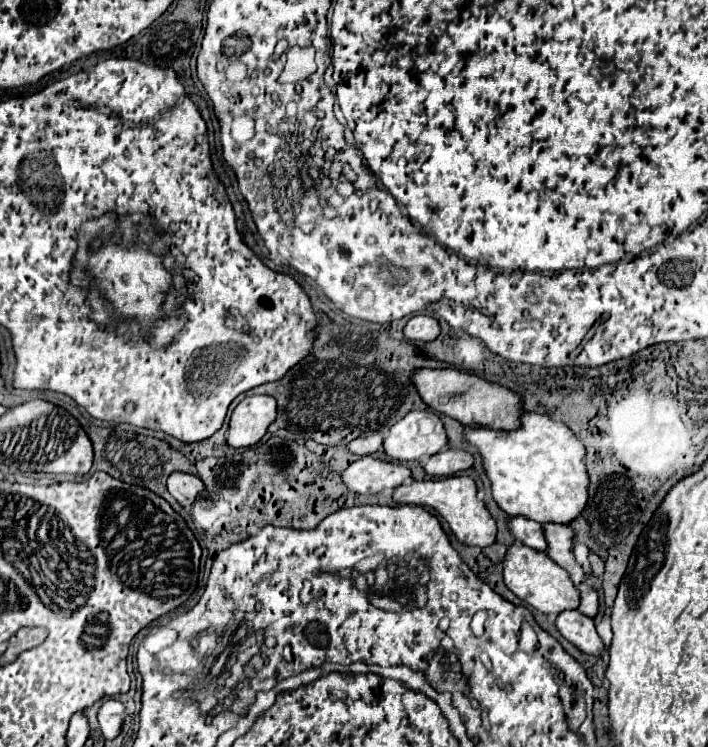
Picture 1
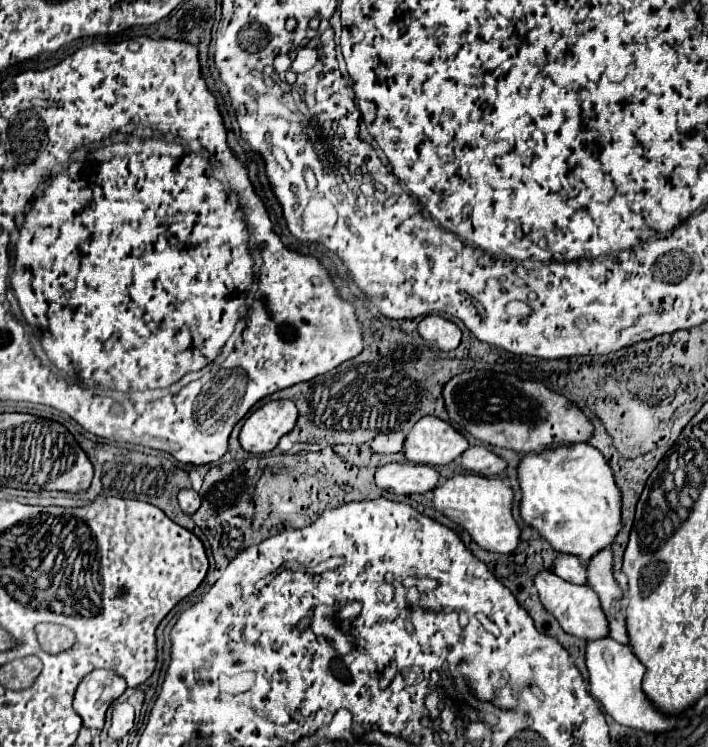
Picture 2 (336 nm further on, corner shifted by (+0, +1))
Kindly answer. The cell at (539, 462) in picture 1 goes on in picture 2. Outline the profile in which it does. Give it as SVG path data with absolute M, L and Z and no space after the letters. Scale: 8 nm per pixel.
M570 443L542 453L526 453L518 463L522 491L520 517L556 551L590 559L620 531L620 491L604 455L588 443Z

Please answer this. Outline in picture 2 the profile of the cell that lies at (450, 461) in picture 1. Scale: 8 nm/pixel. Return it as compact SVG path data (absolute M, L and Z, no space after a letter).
M482 445L468 447L462 453L460 461L466 471L482 473L482 475L498 475L506 467L506 463L498 455L494 455L490 449L486 449Z

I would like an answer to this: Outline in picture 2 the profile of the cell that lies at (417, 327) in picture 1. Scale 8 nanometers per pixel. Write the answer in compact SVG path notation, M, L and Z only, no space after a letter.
M426 315L418 323L418 333L422 335L422 339L426 343L438 347L440 351L456 349L460 343L460 337L462 337L460 329L452 321L444 319L440 315Z

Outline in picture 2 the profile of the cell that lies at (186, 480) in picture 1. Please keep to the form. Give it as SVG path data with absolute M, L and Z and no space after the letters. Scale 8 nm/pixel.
M182 489L178 493L178 503L180 503L180 509L188 515L196 513L196 509L200 507L200 495L194 491L194 489Z

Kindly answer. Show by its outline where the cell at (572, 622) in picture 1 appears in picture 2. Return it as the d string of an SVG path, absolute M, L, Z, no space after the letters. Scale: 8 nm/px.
M610 637L592 639L586 645L586 667L590 673L590 687L592 695L604 705L606 713L620 725L644 729L644 731L666 731L678 725L680 717L666 717L660 711L654 709L654 705L648 701L648 697L642 691L642 677L646 673L646 667L638 661L638 657L630 651L628 645L622 645Z

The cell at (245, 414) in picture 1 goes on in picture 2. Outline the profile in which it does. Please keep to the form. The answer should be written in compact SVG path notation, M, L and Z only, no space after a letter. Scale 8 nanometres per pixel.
M290 399L268 401L244 421L238 437L242 449L248 453L272 451L280 437L294 427L296 417L296 405Z

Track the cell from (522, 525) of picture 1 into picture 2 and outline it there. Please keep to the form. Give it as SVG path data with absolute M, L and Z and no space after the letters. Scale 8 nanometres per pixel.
M558 553L552 571L556 575L560 575L562 579L576 583L576 585L584 585L586 583L586 571L584 571L584 563L580 567L580 559L576 555L568 555L568 553Z

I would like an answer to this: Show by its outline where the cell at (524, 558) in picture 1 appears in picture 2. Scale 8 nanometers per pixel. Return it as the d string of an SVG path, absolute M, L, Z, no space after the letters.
M540 571L534 577L534 587L538 589L540 603L544 605L544 609L558 619L560 627L566 633L570 633L574 637L580 637L580 639L600 639L600 637L608 635L606 617L602 615L598 595L588 585L574 585L574 583L568 583L568 581L560 579L552 571Z

